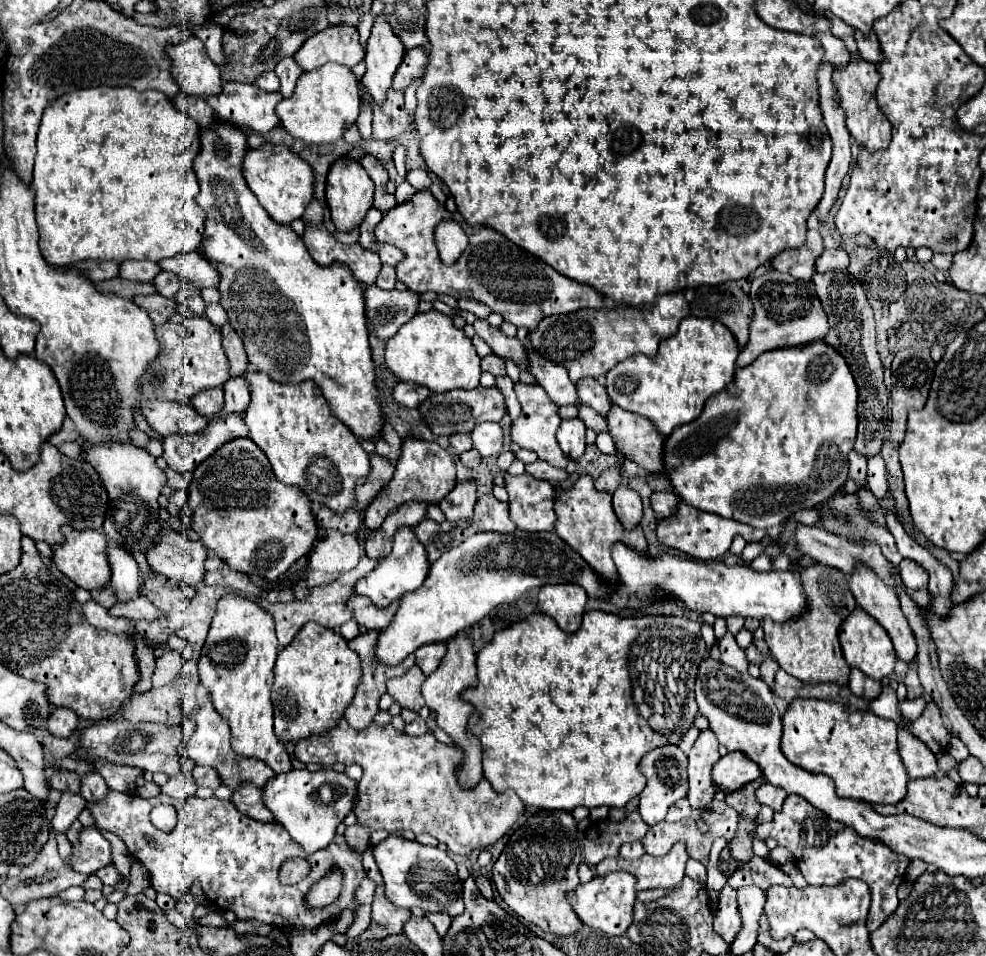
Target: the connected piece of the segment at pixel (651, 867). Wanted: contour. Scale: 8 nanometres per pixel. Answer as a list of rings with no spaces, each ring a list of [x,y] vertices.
[[[675,843],[671,851],[663,857],[643,855],[639,859],[623,859],[613,857],[605,859],[595,867],[597,875],[605,875],[611,871],[627,871],[637,879],[635,889],[673,889],[677,887],[685,877],[685,861],[689,859],[685,851],[685,843]]]

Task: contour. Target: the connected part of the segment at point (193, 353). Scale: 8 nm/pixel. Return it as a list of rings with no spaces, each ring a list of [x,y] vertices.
[[[191,317],[181,325],[159,325],[155,327],[155,335],[161,343],[161,353],[149,363],[139,381],[145,399],[179,401],[181,405],[189,405],[189,399],[197,393],[211,387],[223,387],[229,379],[229,361],[221,347],[221,333],[207,317]]]

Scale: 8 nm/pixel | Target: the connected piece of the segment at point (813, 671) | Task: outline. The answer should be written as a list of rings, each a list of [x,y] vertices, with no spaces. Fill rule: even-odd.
[[[815,565],[815,567],[805,567],[801,571],[801,579],[803,579],[803,589],[809,603],[805,615],[793,621],[785,621],[785,623],[763,619],[765,641],[769,647],[769,653],[777,659],[781,669],[785,669],[789,675],[797,677],[803,683],[811,683],[811,685],[835,683],[839,687],[845,687],[849,683],[851,667],[847,665],[841,653],[839,627],[857,605],[849,589],[847,575],[831,567],[827,573],[827,567]]]

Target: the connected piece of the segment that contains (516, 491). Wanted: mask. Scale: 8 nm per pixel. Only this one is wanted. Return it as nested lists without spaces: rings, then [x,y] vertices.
[[[505,473],[505,489],[509,493],[509,513],[513,523],[523,531],[555,529],[555,487],[549,481],[535,479],[529,473],[513,477]]]

